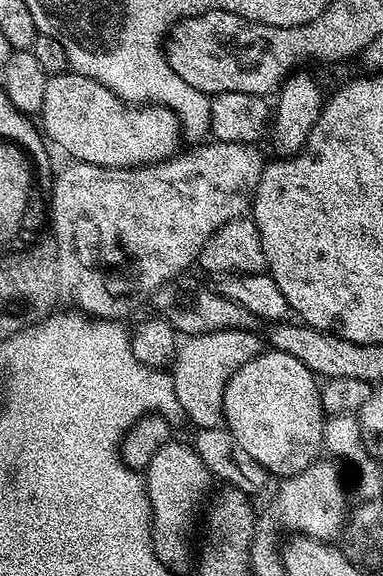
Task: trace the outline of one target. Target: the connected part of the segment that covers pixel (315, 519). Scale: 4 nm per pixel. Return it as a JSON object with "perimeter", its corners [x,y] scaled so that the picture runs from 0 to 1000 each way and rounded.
{"perimeter":[[[828,797],[817,806],[775,825],[736,830],[713,866],[713,877],[734,891],[734,901],[749,905],[749,922],[778,931],[822,938],[864,939],[883,924],[893,924],[906,894],[906,852],[898,833],[869,821],[877,802]]]}

